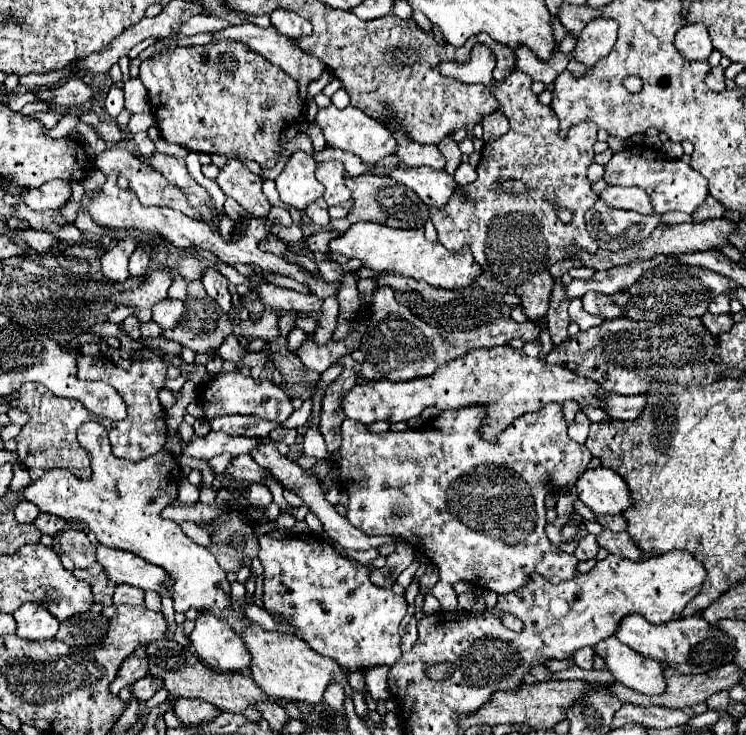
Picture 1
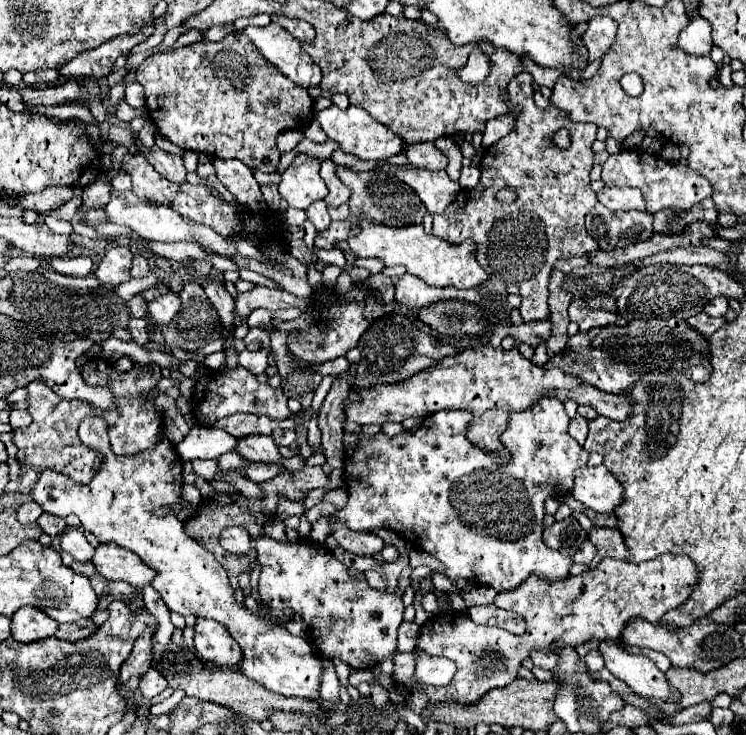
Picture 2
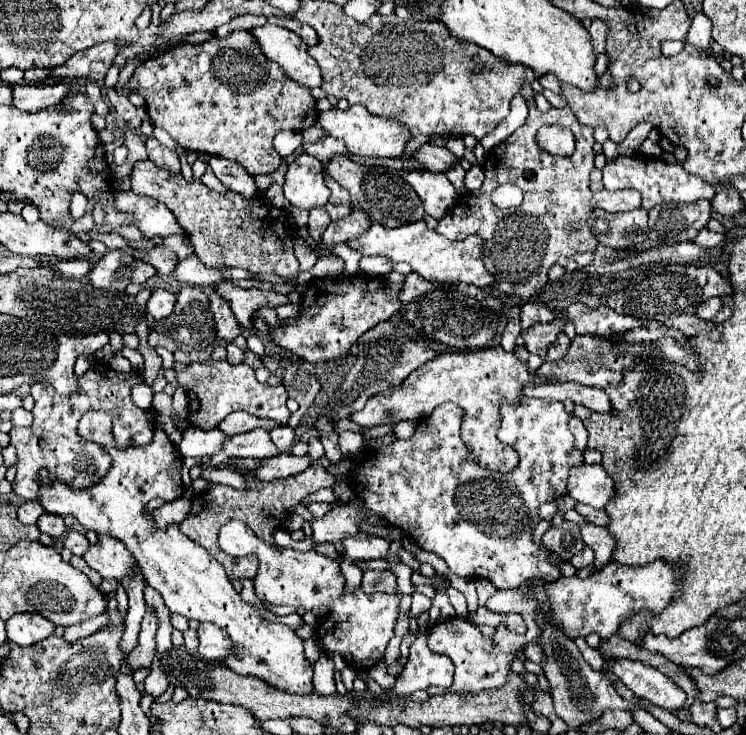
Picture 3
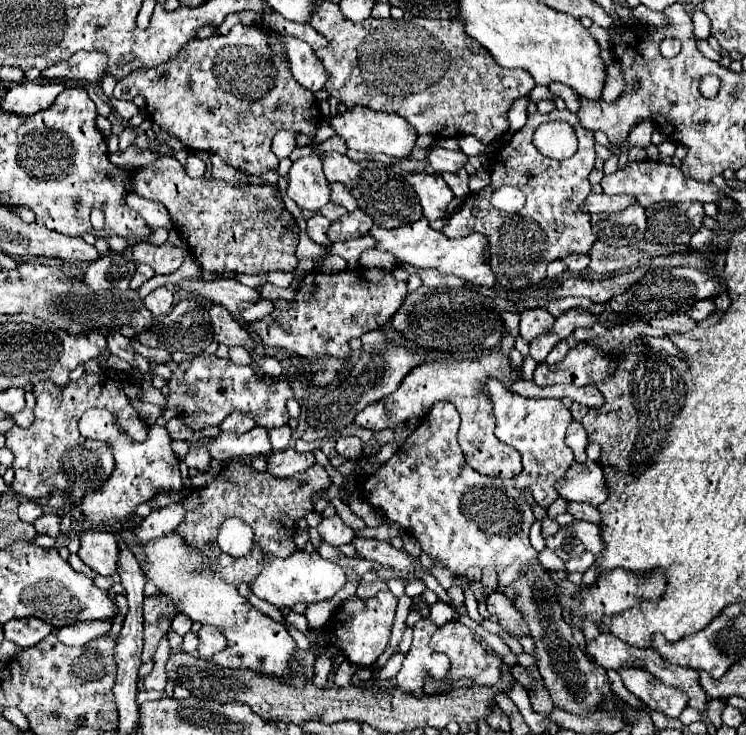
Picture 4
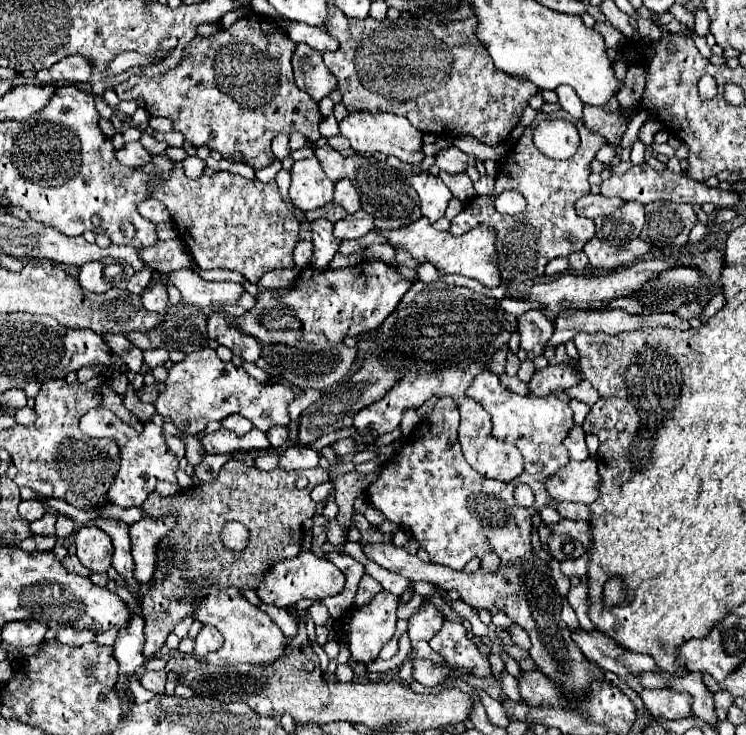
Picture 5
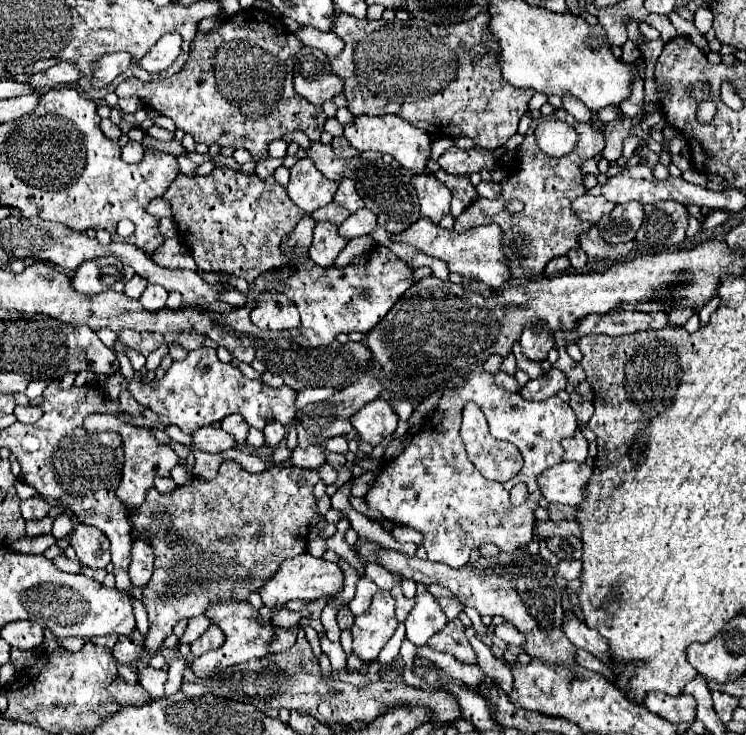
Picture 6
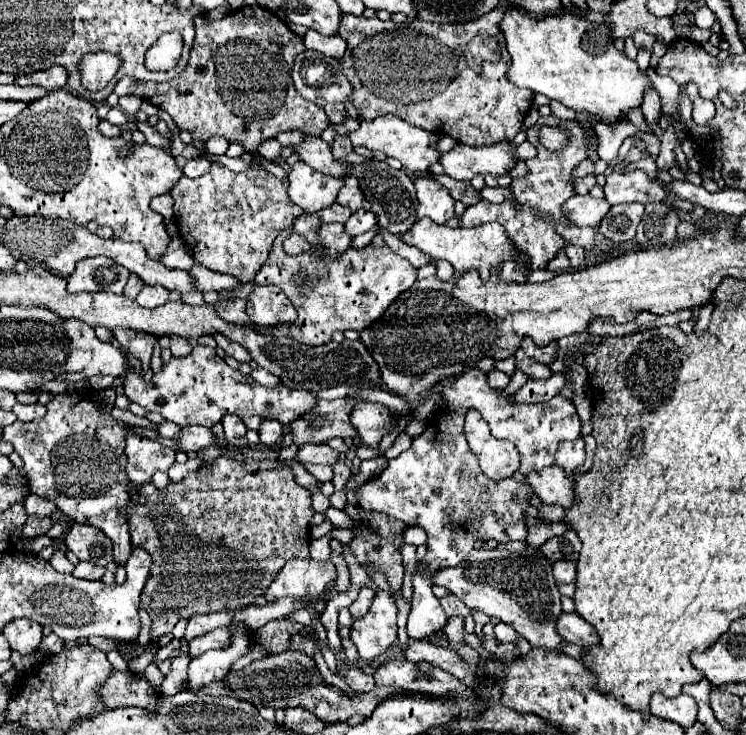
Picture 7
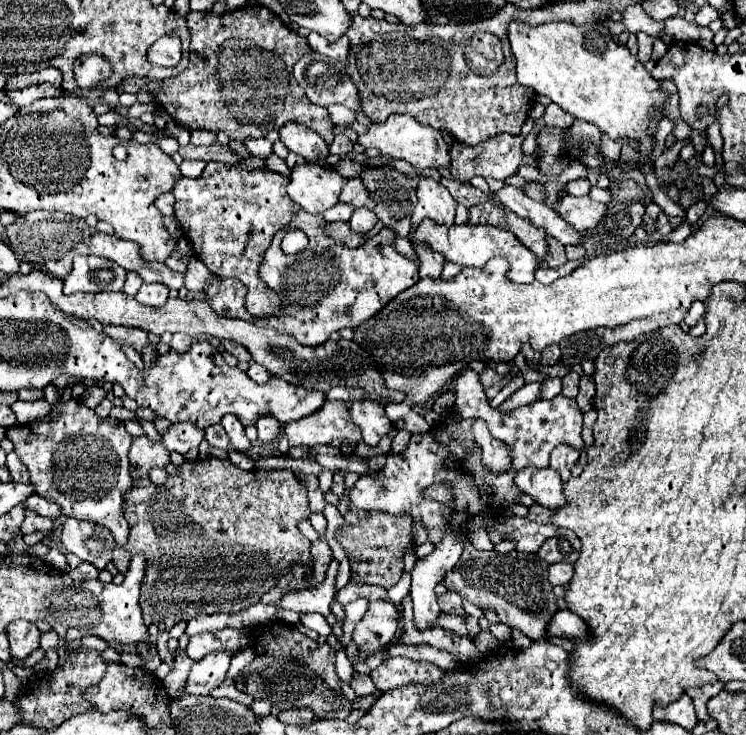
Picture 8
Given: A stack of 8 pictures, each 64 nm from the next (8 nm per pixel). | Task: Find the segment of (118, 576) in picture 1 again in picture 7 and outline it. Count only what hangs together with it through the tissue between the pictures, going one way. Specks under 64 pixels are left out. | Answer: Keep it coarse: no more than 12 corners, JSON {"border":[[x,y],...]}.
{"border":[[72,522],[66,546],[82,562],[112,562],[112,542],[88,524]]}

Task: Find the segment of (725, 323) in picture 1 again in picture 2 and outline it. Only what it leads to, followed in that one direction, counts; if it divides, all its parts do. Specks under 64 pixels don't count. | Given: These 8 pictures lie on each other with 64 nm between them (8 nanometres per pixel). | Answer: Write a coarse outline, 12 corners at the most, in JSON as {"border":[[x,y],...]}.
{"border":[[706,312],[688,318],[692,328],[712,336],[726,324],[724,318],[710,318]]}

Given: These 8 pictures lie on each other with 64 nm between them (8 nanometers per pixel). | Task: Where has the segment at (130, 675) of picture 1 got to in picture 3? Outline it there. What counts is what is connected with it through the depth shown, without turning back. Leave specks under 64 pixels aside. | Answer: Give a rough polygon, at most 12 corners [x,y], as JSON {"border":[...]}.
{"border":[[144,614],[138,646],[128,654],[130,672],[150,668],[158,620]]}

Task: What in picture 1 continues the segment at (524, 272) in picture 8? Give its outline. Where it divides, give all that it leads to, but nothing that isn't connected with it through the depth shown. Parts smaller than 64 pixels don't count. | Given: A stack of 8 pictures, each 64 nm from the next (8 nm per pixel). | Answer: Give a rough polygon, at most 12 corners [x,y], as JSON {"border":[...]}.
{"border":[[358,222],[330,252],[448,290],[482,268],[468,248],[448,252],[424,228]]}

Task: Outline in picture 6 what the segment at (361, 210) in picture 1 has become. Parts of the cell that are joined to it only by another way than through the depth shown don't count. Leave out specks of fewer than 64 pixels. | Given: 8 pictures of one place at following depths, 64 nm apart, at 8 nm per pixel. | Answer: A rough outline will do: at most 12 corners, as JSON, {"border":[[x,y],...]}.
{"border":[[312,142],[328,180],[354,180],[378,226],[402,232],[420,218],[414,174],[362,156],[344,160]]}

